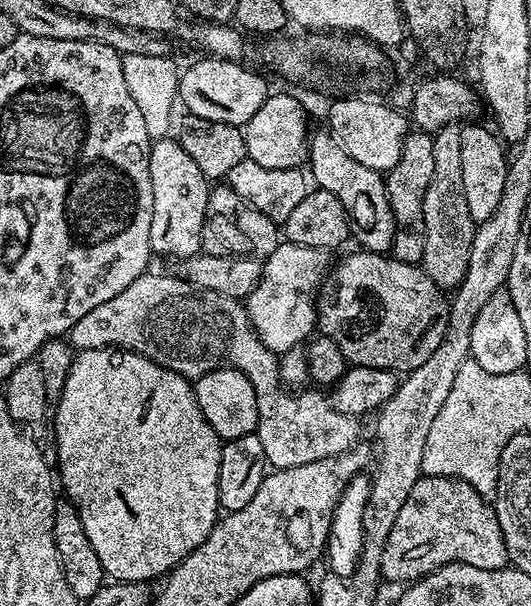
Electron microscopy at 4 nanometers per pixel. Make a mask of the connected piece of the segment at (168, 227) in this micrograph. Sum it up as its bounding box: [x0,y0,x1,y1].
[149,138,209,261]

